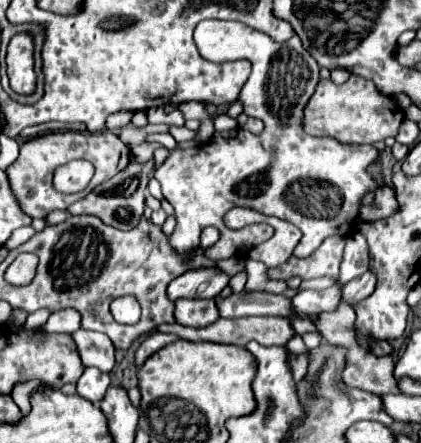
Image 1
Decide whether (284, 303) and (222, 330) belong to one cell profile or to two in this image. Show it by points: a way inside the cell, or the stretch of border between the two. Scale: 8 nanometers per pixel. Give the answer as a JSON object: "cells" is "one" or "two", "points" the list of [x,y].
{"cells":"two","points":[[221,317],[227,319],[236,319],[248,316],[275,316],[287,318]]}

